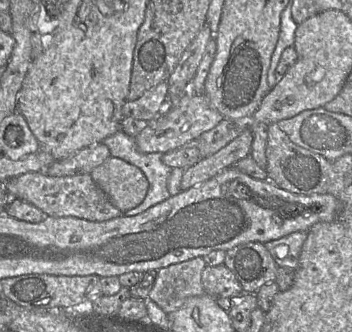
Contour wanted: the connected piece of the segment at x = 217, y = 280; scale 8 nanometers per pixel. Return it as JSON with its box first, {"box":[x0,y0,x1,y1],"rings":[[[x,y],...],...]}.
{"box":[202,264,244,312],"rings":[[[224,264],[206,265],[202,272],[202,285],[205,293],[226,312],[230,311],[231,299],[244,293],[236,276]]]}

